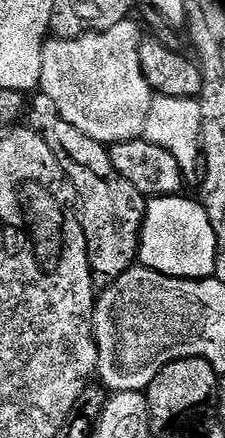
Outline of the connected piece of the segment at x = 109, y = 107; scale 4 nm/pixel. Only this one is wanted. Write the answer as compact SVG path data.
M131 18L122 20L109 30L98 33L87 32L77 37L55 36L49 38L42 48L39 79L42 95L56 103L58 113L70 125L104 146L140 139L155 97L141 70L140 46L143 34L133 21Z

